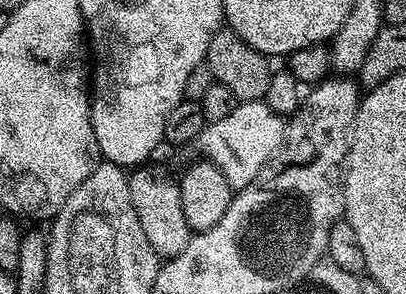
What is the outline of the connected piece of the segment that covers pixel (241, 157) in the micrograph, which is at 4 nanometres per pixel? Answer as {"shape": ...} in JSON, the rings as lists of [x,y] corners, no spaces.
{"shape":[[[239,103],[228,113],[228,117],[215,123],[207,123],[196,141],[198,155],[216,165],[220,173],[229,181],[231,188],[248,186],[258,176],[260,169],[274,158],[286,140],[287,120],[265,103]]]}

